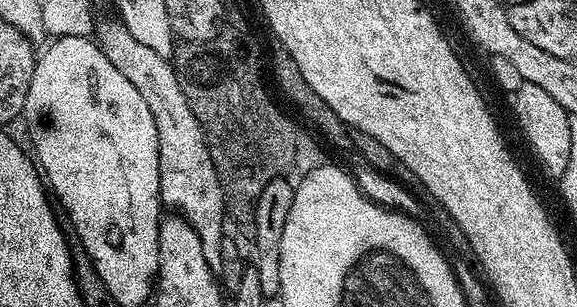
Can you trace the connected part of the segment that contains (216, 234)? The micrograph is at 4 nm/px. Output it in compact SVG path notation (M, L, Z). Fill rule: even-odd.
M119 19L107 21L104 25L102 22L98 26L97 45L102 49L105 59L109 59L109 63L113 63L113 67L117 67L117 71L121 71L121 75L125 75L133 87L137 87L137 92L145 98L145 104L153 114L153 123L157 123L160 202L190 223L201 239L201 251L205 251L209 267L222 270L225 206L221 179L217 179L217 167L213 167L213 155L209 155L201 123L197 115L193 115L189 99L185 99L185 91L181 91L174 64L168 58L157 55L157 51L141 47L141 43L137 43L137 39L133 39L129 33L129 27L125 27Z

